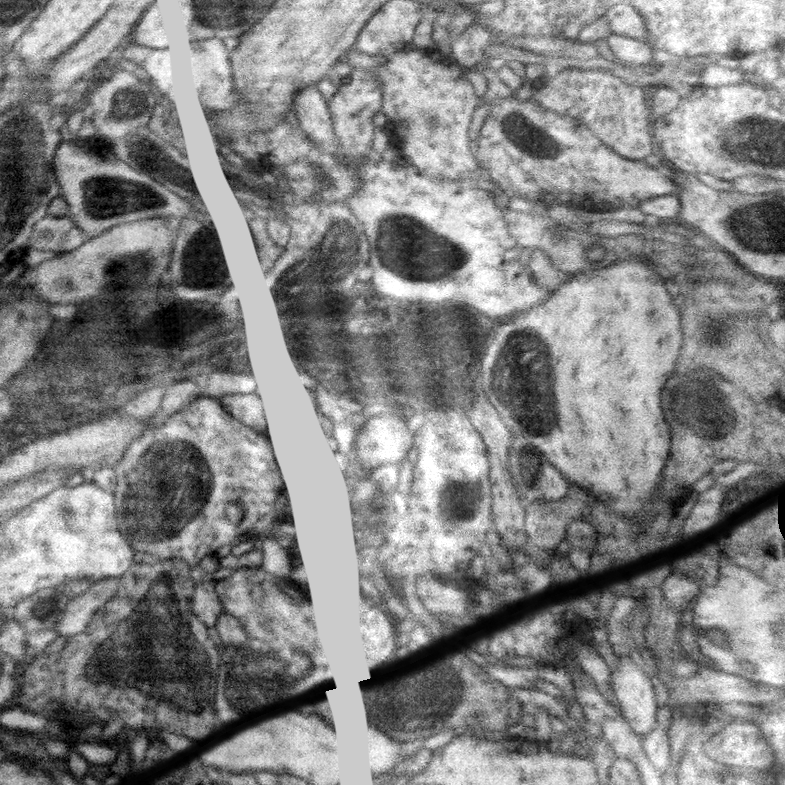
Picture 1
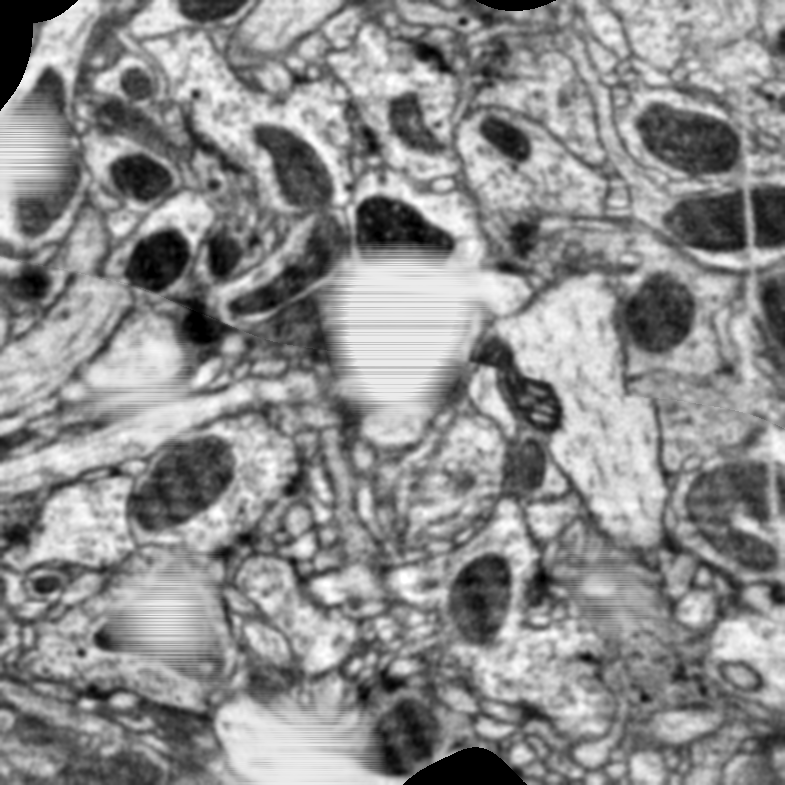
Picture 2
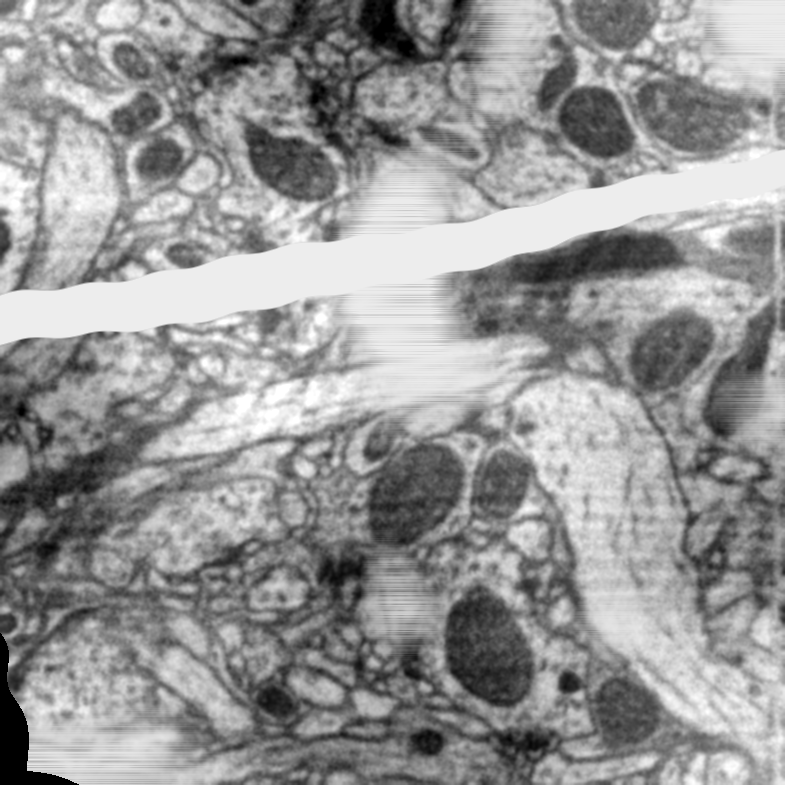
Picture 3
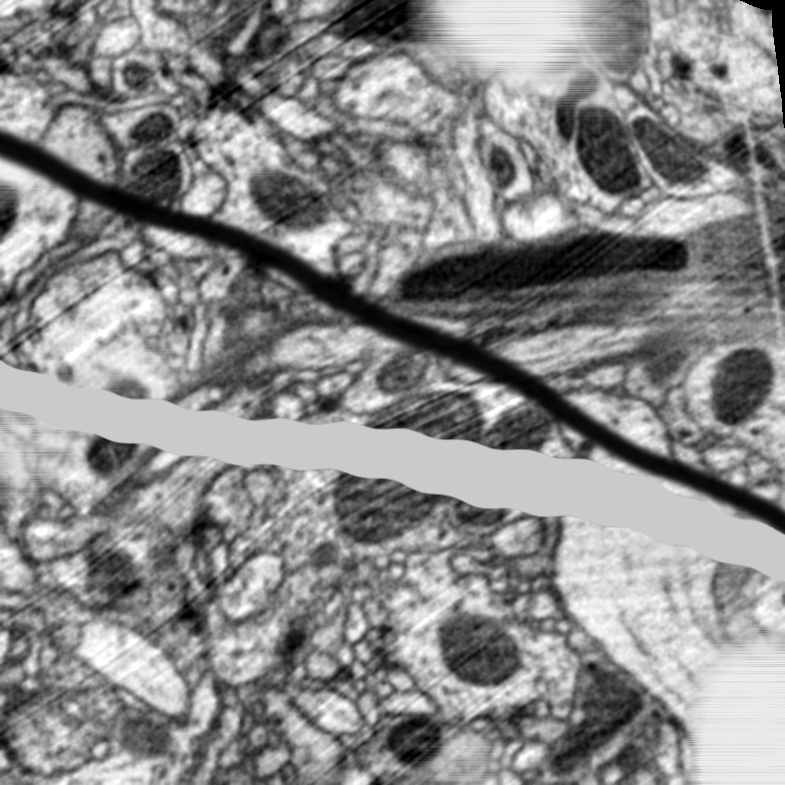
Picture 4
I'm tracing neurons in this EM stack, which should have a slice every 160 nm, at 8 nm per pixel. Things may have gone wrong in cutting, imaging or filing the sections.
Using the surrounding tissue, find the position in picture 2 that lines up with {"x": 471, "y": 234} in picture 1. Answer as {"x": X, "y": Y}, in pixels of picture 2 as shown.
{"x": 446, "y": 225}

